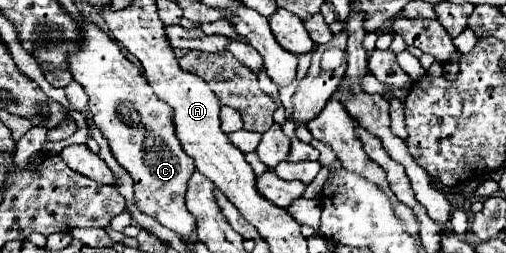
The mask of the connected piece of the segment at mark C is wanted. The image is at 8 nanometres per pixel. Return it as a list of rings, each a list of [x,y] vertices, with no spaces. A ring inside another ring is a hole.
[[[85,23],[83,41],[81,51],[69,57],[69,71],[85,87],[91,119],[109,141],[113,157],[133,177],[139,211],[155,217],[177,235],[189,237],[197,229],[197,217],[185,207],[185,183],[195,165],[175,135],[173,111],[153,93],[139,67],[125,57],[117,41],[97,25]]]

